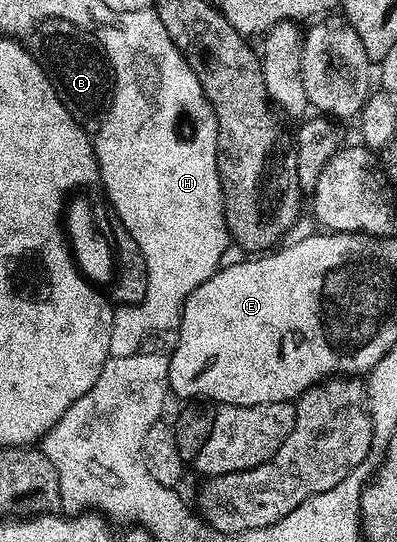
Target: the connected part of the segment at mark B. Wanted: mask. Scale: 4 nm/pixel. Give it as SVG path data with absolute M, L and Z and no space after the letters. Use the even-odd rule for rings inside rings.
M50 17L31 30L29 48L49 83L53 83L57 99L65 103L65 111L69 111L83 129L98 130L109 111L113 78L103 46L81 27L65 19Z

